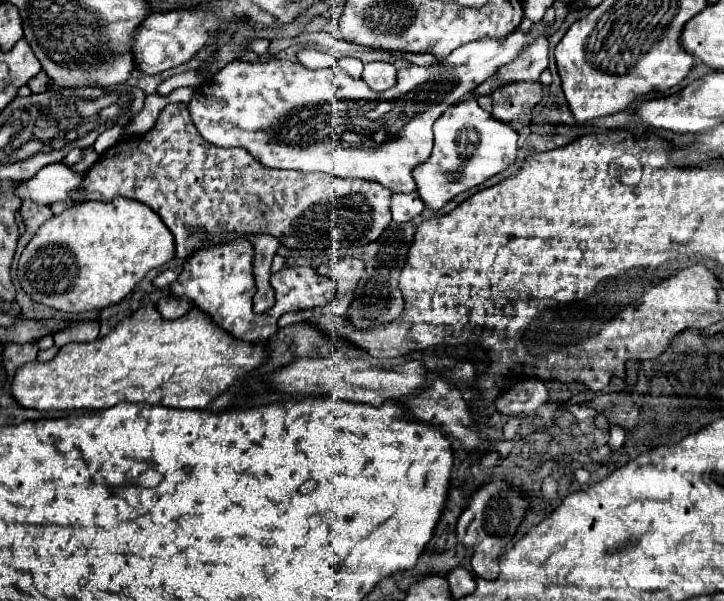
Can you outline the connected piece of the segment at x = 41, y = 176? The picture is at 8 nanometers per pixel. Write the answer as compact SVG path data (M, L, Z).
M50 164L44 166L34 178L28 182L20 182L16 188L16 194L24 198L32 198L38 204L54 204L54 202L64 202L70 198L70 192L74 192L84 174L74 174L70 166L64 164Z

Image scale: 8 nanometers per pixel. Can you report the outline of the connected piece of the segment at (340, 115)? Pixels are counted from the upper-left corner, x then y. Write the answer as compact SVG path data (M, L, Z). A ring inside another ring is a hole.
M538 22L532 26L530 34L522 34L520 30L516 30L498 40L482 38L456 48L448 58L438 60L432 66L420 68L410 64L408 68L398 70L396 86L382 94L370 90L362 80L352 78L338 66L332 66L326 70L308 70L298 62L290 62L290 60L268 60L260 64L234 60L226 64L222 70L218 70L208 84L196 88L196 94L188 102L188 110L198 132L210 144L222 146L222 148L240 146L268 168L298 170L298 172L328 172L342 178L372 180L390 188L392 192L414 192L416 184L412 178L412 170L418 164L424 164L432 152L432 124L444 114L448 106L458 104L468 92L472 92L478 84L488 80L500 66L512 62L514 56L518 56L518 52L522 52L530 40L534 40L536 36L546 36L548 30L550 28ZM360 100L378 102L378 104L372 104L370 112L362 112ZM354 118L364 118L360 128L362 134L358 134L360 130L356 132L352 130Z

